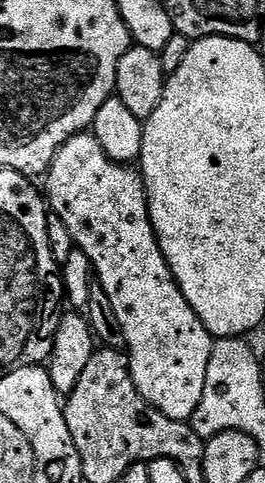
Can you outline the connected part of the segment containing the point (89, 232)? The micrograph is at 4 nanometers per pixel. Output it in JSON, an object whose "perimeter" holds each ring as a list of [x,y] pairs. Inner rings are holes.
{"perimeter":[[[84,131],[68,139],[61,151],[57,151],[45,174],[46,181],[45,200],[50,212],[56,213],[65,227],[69,227],[69,235],[75,240],[77,248],[91,260],[97,283],[105,295],[109,295],[109,303],[113,311],[117,311],[117,319],[121,319],[135,390],[148,405],[169,415],[169,419],[190,422],[201,403],[201,395],[205,395],[205,371],[209,371],[209,355],[215,341],[193,307],[189,307],[175,276],[171,274],[151,222],[147,189],[140,170],[113,160],[105,147],[101,147],[90,132]]]}

